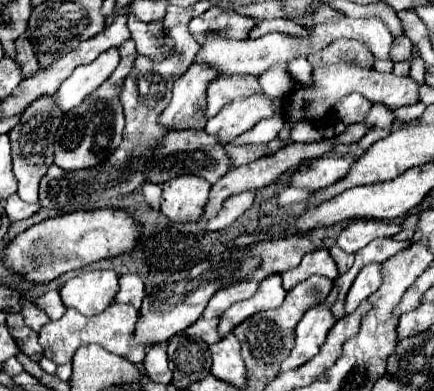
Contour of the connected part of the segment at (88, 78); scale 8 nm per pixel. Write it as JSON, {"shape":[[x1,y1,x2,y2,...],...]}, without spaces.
{"shape":[[109,49,107,53,101,53,93,63,79,65,75,73,63,81,59,91,53,95,53,103,61,113,71,111,79,105,89,93,93,93,117,67,119,63,119,51]]}

